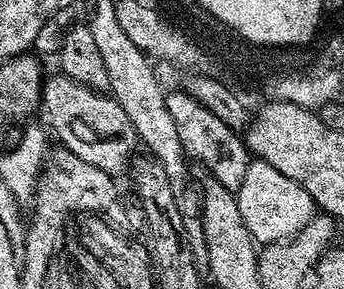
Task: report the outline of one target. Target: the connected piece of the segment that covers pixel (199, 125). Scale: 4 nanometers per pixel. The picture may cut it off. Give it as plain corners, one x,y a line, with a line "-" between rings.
184,89
170,90
166,94
167,110
175,121
175,129
179,132
179,141
183,141
186,156
194,164
202,163
210,171
212,182
223,185
236,193
239,185
243,185
243,177
247,177
247,169
251,162
251,152
245,145
244,138
233,131
211,109
207,109
195,97
191,97

